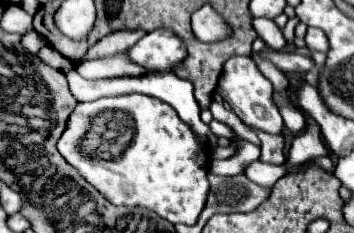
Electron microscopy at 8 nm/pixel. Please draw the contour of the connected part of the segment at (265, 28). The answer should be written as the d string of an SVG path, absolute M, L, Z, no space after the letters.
M254 19L254 29L258 31L258 37L262 37L262 41L270 49L278 49L278 47L286 45L282 31L278 29L278 25L272 19Z

